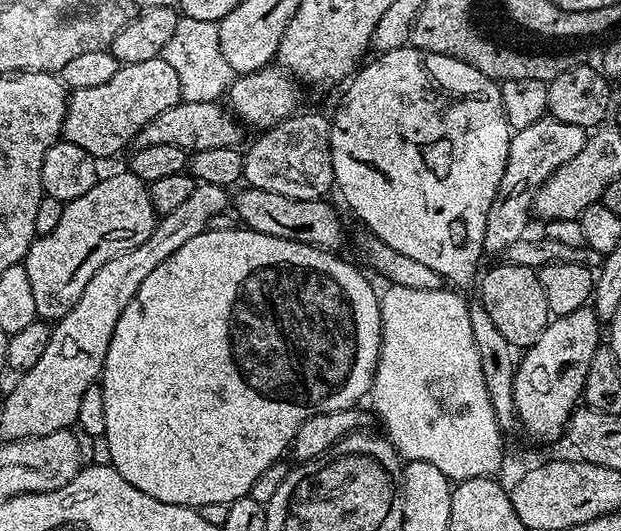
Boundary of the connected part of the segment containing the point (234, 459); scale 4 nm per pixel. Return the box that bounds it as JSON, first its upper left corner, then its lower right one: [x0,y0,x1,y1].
[100,226,382,509]

